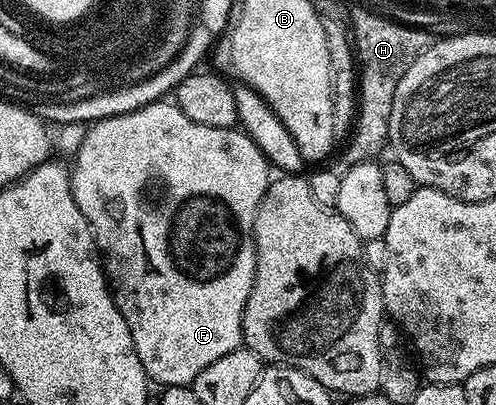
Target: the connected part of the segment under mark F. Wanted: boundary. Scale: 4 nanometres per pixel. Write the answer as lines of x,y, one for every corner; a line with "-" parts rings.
159,101
144,105
142,108
136,109
134,112
124,113
120,116
110,116
107,119
99,119
87,130
84,141
80,145
80,149
73,156
72,170
70,173
70,188
72,189
72,197
76,201
76,205
80,205
80,213
84,213
84,217
88,221
88,225
94,234
94,246
97,247
99,256
102,260
102,269
106,273
106,281
110,285
110,296
114,298
116,309
120,309
120,313
124,317
124,321
128,321
128,333
132,333
132,345
136,345
136,353
140,357
140,361
146,370
147,380
162,383
163,388
168,387
189,387
193,384
196,373
200,373
207,365
212,365
212,361
217,361
219,357
224,357
224,353
232,353
238,347
243,346
242,342
242,318
244,317
244,305
248,301
248,293
252,293
252,285
254,284
254,274
256,273
256,249
254,248
254,226
256,225
256,213
260,209
260,201
264,197
264,193
269,189
272,182
272,167
267,162
264,153
253,143
250,137
242,129
234,127
225,127
224,129
216,129
212,125
200,125
196,121
192,121
188,117
184,117
184,113
178,108
177,103
173,101

